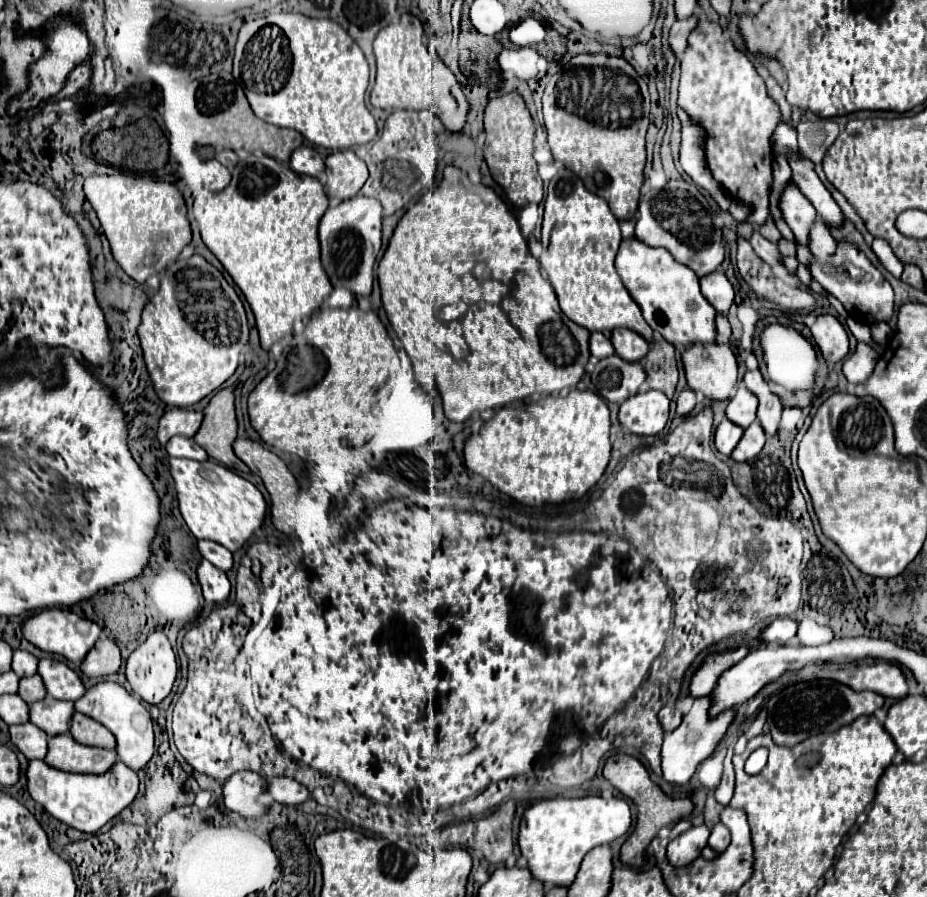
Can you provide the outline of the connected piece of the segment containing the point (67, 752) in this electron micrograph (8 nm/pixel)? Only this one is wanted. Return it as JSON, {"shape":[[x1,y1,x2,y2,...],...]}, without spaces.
{"shape":[[69,733,55,735,49,739,49,753,45,761,63,771,71,773,107,773,117,761,117,753,111,749,99,749,77,743]]}

